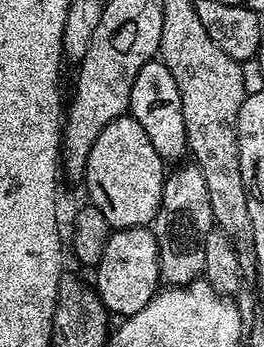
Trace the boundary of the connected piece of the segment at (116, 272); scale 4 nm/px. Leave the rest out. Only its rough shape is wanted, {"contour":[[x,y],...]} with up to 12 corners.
{"contour":[[111,232],[96,292],[118,319],[160,289],[153,232]]}

